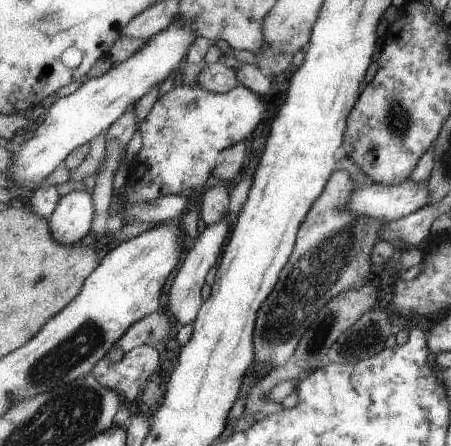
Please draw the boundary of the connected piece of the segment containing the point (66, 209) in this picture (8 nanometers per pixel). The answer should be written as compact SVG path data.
M72 191L61 198L56 212L51 216L55 239L63 245L76 245L92 232L96 218L93 194Z

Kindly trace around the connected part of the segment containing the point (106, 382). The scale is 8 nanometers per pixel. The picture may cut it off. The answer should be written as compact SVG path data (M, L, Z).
M138 345L126 353L121 361L113 361L104 356L92 373L102 386L123 390L127 403L132 406L140 394L140 386L151 380L151 376L160 364L160 349L150 345Z

